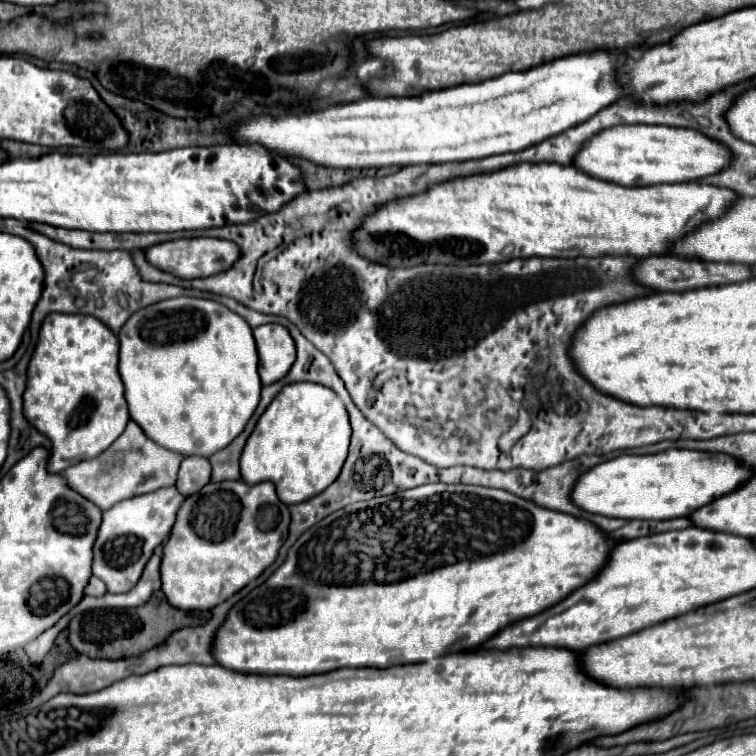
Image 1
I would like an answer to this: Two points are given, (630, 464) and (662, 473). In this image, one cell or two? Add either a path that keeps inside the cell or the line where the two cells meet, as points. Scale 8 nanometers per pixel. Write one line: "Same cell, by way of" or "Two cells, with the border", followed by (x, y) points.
Same cell, by way of (644, 470)

